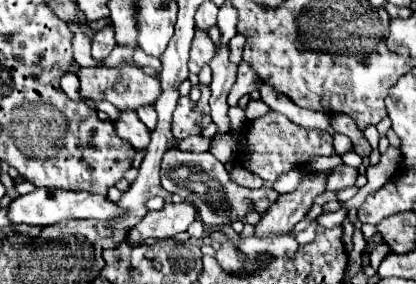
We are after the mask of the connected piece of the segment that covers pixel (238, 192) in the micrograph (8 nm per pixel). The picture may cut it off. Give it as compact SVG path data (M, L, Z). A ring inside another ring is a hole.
M176 147L166 151L164 155L160 179L166 191L178 193L186 203L190 203L196 209L200 221L206 227L232 225L234 221L242 221L244 215L250 211L264 215L280 197L274 189L268 189L268 187L248 189L230 181L228 169L212 153L182 153Z

